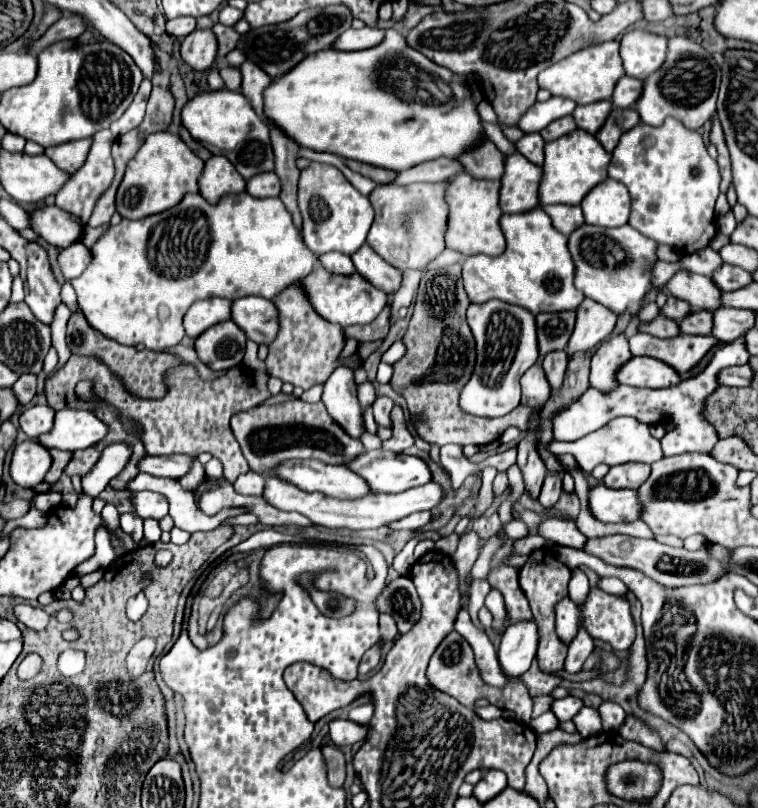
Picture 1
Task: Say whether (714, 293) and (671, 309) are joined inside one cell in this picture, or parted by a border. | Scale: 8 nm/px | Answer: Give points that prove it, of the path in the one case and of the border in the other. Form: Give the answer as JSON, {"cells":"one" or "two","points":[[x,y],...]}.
{"cells":"two","points":[[669,295],[688,302],[692,307],[692,311]]}

